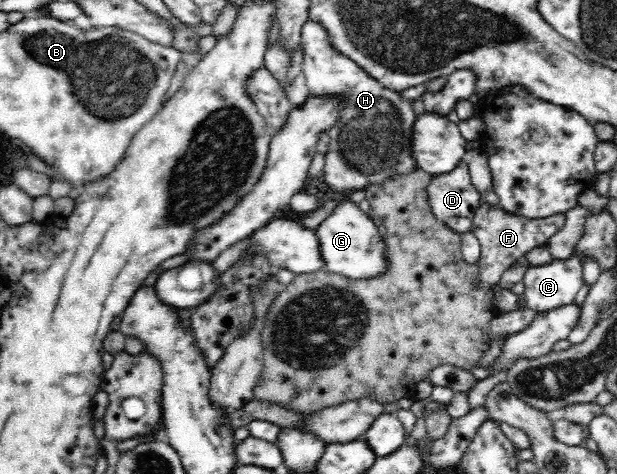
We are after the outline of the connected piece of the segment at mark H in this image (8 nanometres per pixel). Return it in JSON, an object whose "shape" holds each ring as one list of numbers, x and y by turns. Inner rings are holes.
{"shape":[[307,17,301,28,302,61,300,65,310,92,319,95,333,93,345,95,345,110,328,132,331,137,331,144,329,144,331,148,324,155,325,165,321,172,321,179,335,192,346,195,347,192,364,190,367,185,381,182,388,176,409,172,416,165,410,153,410,134,417,113,413,109,413,105,410,107,411,102,403,101,399,97,399,91,385,88,379,81,369,76,358,63,335,49,323,25]]}

